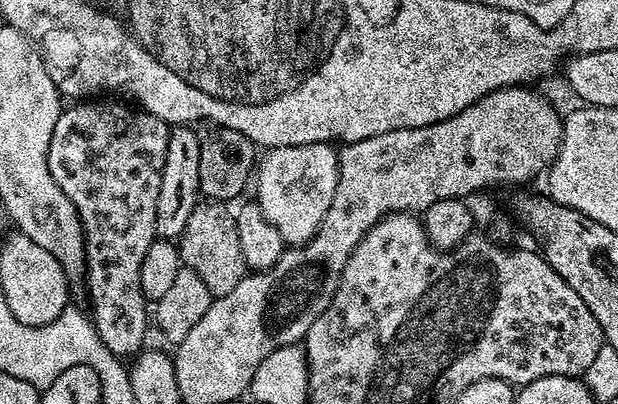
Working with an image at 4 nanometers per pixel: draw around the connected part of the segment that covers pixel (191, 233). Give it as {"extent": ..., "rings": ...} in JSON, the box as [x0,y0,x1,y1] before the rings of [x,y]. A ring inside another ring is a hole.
{"extent":[179,202,247,298],"rings":[[[201,202],[191,214],[187,226],[179,237],[181,263],[195,270],[207,285],[207,290],[216,298],[231,294],[235,286],[247,275],[243,249],[239,247],[239,230],[236,215],[229,212],[230,205],[225,202]]]}

